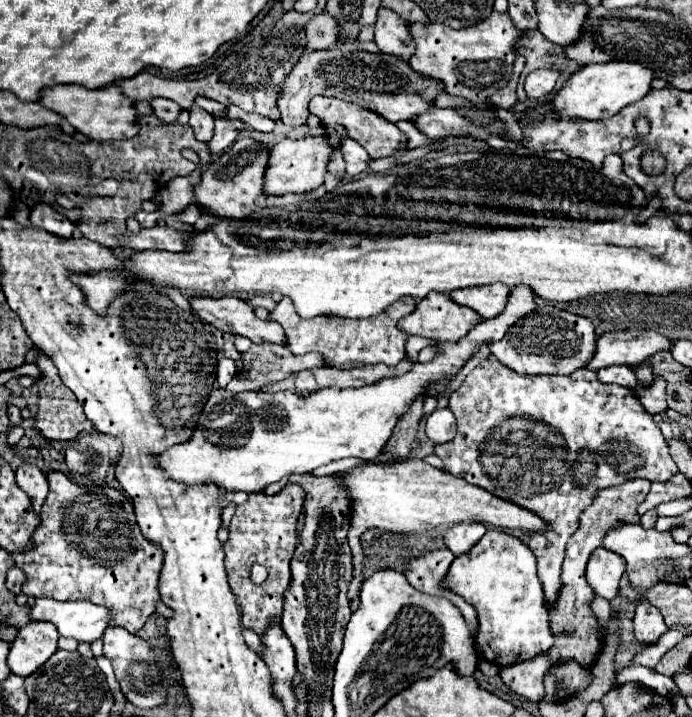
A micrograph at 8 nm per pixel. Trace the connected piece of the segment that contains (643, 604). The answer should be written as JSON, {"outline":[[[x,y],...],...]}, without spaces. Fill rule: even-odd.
{"outline":[[[641,599],[633,617],[635,639],[641,643],[657,643],[657,639],[667,631],[665,621],[661,619],[661,611],[649,603],[649,599]]]}

